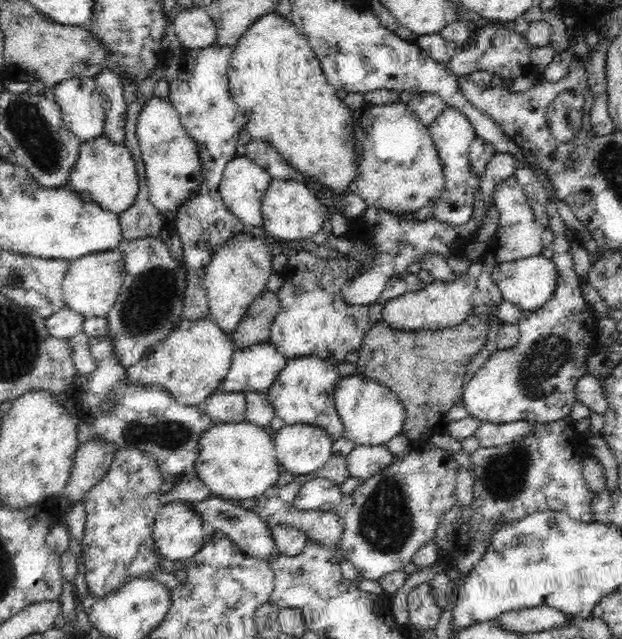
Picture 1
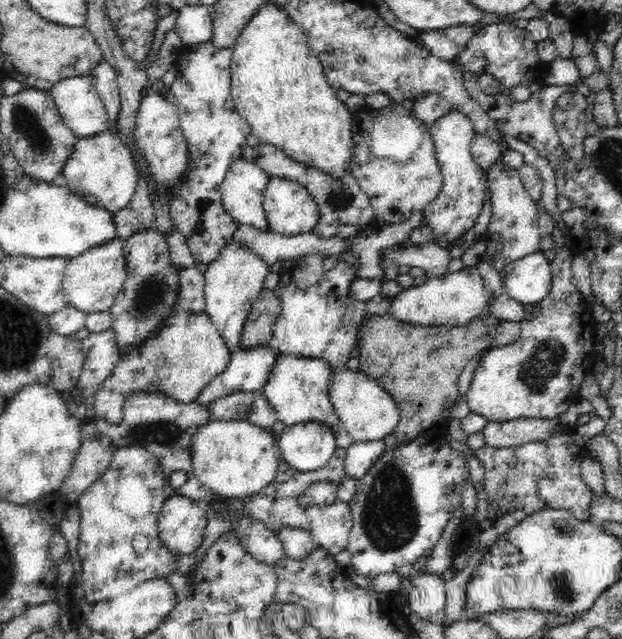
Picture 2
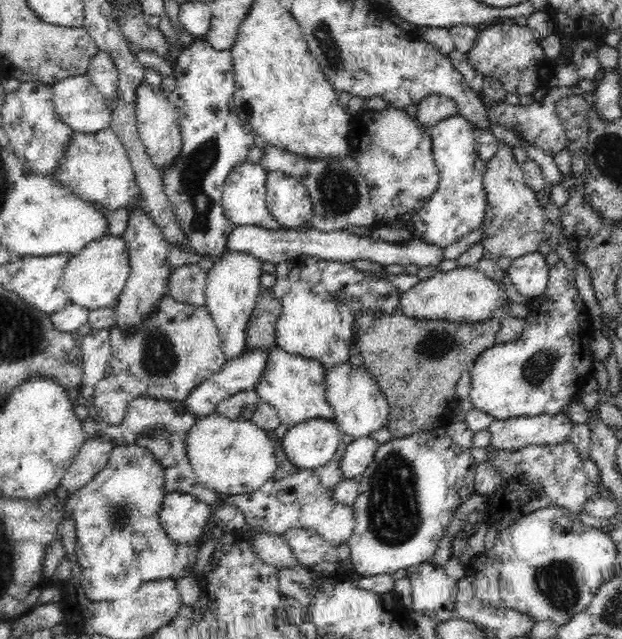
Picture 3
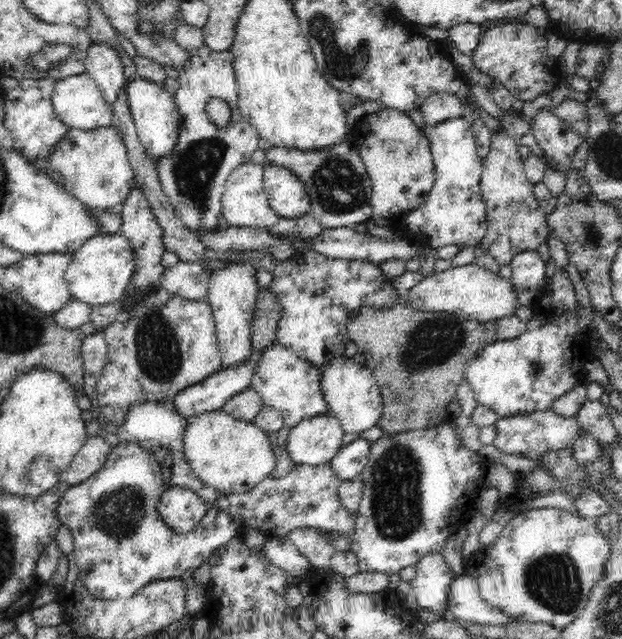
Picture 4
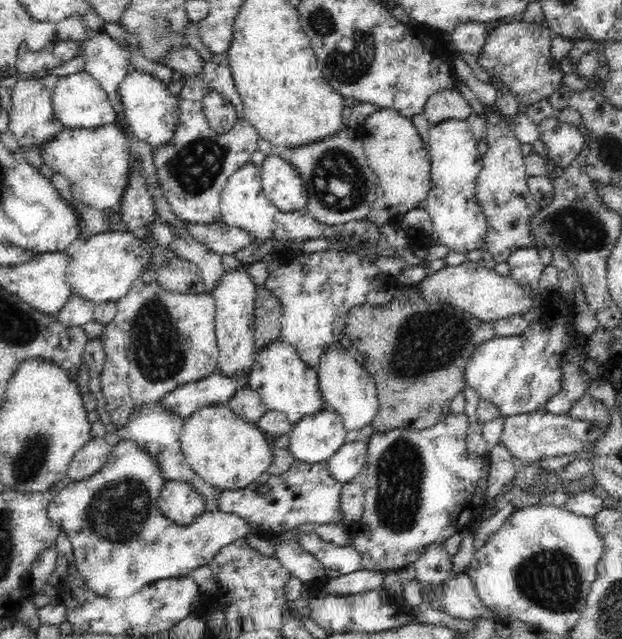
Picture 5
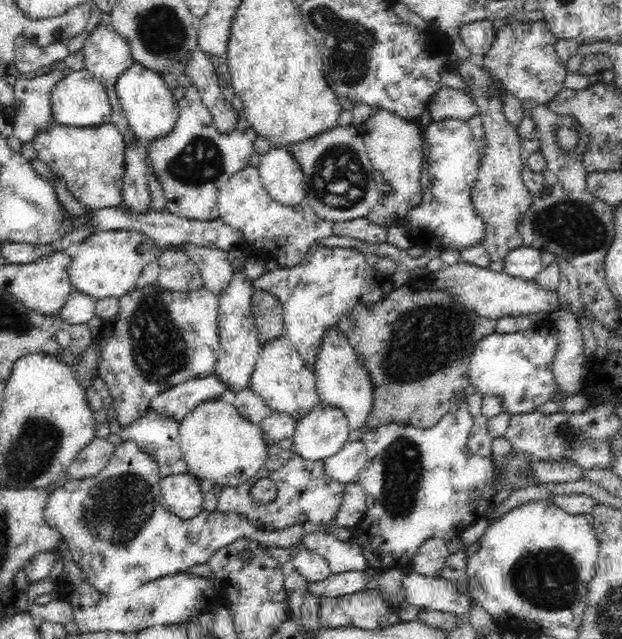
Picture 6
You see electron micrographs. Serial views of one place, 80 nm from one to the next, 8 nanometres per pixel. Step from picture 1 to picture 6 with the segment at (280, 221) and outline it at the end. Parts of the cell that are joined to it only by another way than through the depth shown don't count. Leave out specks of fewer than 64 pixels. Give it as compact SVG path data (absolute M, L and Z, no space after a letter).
M272 146L269 152L266 152L264 156L261 156L258 168L264 187L266 187L266 191L270 193L272 199L290 208L293 208L297 204L306 200L307 186L302 167L300 167L298 161L294 159L294 155L291 154L288 147Z

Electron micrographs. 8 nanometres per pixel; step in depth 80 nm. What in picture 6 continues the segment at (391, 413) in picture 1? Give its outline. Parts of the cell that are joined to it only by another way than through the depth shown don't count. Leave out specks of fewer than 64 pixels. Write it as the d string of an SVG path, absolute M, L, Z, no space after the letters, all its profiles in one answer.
M330 327L323 336L322 346L317 356L315 366L312 368L316 377L316 388L322 404L334 405L344 411L348 417L348 427L357 429L362 427L370 414L373 403L374 385L369 371L358 364L358 354L348 336L338 329Z

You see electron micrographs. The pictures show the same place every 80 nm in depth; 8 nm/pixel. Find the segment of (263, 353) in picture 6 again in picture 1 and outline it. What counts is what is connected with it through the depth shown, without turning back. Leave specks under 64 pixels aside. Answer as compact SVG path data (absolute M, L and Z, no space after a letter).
M296 357L287 359L284 368L278 373L273 385L267 390L268 398L275 410L275 416L282 418L284 424L311 424L328 431L332 440L344 436L344 427L334 404L334 391L340 378L337 366L324 360L323 357Z

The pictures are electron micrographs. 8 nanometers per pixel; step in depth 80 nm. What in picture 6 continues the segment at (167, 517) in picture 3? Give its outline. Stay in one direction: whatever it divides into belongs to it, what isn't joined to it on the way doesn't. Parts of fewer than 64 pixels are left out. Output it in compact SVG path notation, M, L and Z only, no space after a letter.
M183 472L178 476L161 478L160 505L183 520L193 520L204 511L204 496L199 478L194 473Z

